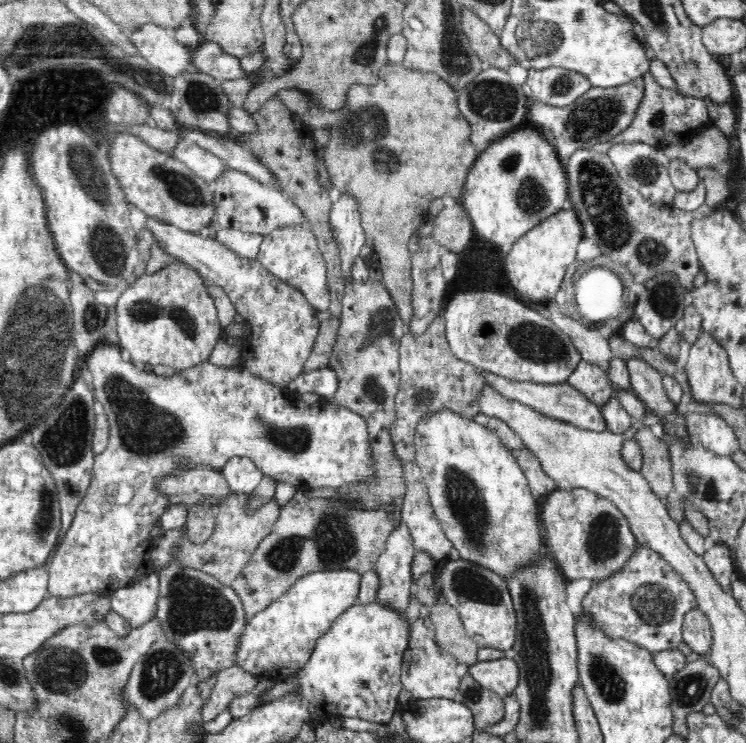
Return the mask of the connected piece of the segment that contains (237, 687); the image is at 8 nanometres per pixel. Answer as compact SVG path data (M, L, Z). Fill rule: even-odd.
M240 665L221 670L215 679L216 682L210 691L209 697L201 708L204 723L210 722L210 719L217 717L220 711L227 712L226 707L233 695L251 691L257 683L257 678L242 669Z

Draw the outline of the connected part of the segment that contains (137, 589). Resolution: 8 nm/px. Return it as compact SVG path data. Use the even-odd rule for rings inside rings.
M154 570L140 576L127 587L115 590L111 594L109 597L111 610L125 618L133 628L144 626L150 618L154 618L154 614L157 611L158 586L158 575Z

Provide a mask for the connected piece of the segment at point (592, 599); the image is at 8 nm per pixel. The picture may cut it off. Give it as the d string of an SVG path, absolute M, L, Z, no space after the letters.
M639 545L636 554L610 578L593 581L581 606L594 615L594 622L608 635L618 636L647 647L652 654L676 649L683 641L683 622L697 600L688 583L667 560L648 547Z

